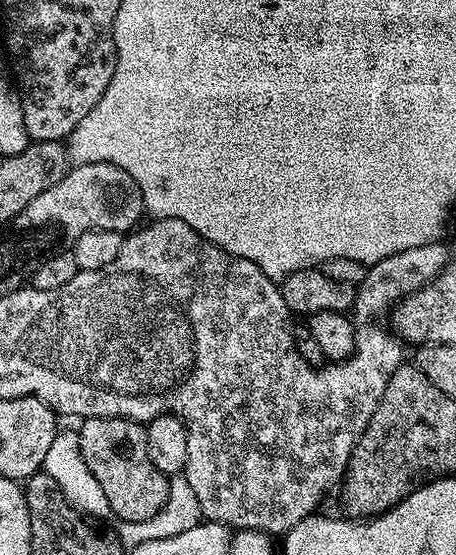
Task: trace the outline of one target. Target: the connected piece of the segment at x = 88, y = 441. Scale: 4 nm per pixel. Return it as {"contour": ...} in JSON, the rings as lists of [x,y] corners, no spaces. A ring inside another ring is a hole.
{"contour":[[[86,417],[81,420],[81,423],[82,428],[77,428],[76,431],[80,441],[80,453],[88,469],[92,469],[92,477],[100,481],[100,489],[104,489],[111,512],[124,521],[144,521],[160,513],[160,509],[166,504],[166,498],[170,496],[170,479],[161,475],[148,457],[145,426],[135,423],[133,419],[109,419],[108,417],[99,419]]]}

